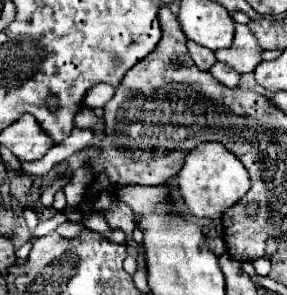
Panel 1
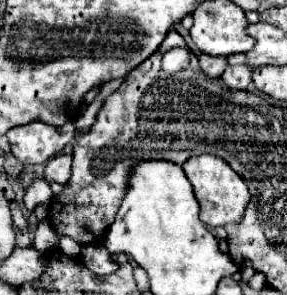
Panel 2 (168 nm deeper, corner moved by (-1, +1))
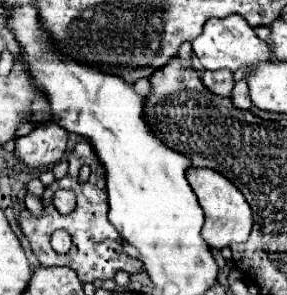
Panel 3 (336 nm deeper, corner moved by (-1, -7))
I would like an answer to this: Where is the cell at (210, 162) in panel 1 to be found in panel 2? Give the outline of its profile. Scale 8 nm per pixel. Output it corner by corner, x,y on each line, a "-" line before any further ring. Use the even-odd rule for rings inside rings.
202,154
202,156
196,156
188,162
184,162
182,168
194,186
196,200
200,202
200,220
208,228
218,228
218,226
226,226
230,222
242,220
250,194
248,194
244,180
224,160
220,160
218,156
212,156
212,154

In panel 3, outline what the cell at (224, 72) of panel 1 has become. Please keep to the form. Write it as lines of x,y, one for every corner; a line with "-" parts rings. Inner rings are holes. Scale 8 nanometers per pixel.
240,80
240,82
234,84
232,102
234,102
236,108
252,108
252,100
248,100
248,84
246,84
246,80

